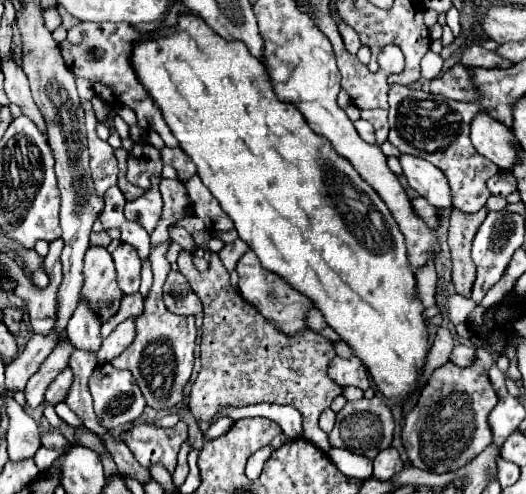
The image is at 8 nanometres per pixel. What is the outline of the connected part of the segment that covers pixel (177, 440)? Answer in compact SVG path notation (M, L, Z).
M179 421L175 427L163 429L151 423L135 425L131 431L123 433L123 441L143 467L161 463L169 473L175 471L177 453L181 443L187 439L187 423Z

